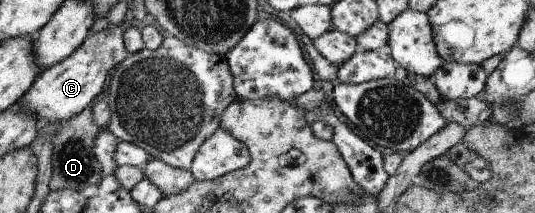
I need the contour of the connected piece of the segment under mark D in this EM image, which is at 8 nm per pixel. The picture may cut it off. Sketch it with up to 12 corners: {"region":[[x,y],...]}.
{"region":[[91,107],[60,122],[49,192],[96,185]]}

